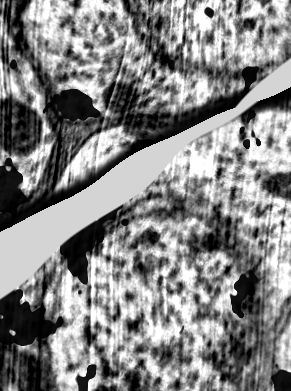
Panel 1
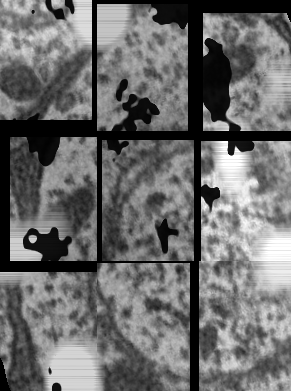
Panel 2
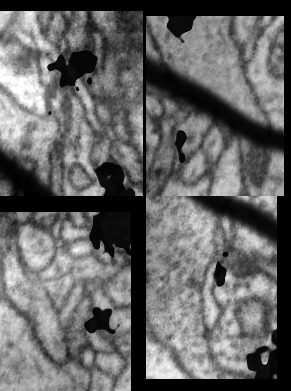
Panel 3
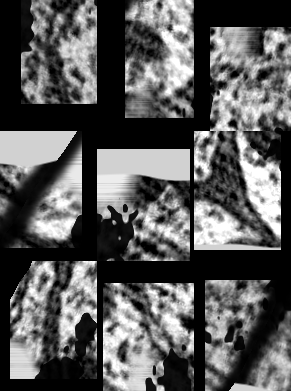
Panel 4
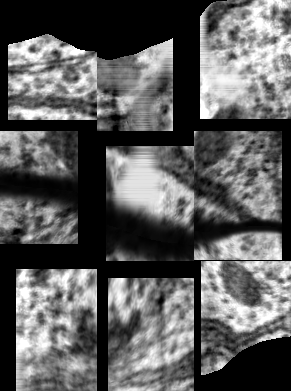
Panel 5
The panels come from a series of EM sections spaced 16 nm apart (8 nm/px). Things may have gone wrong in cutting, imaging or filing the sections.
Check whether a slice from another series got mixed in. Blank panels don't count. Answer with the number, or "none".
3

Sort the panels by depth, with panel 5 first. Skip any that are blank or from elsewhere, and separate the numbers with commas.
5, 4, 2, 1

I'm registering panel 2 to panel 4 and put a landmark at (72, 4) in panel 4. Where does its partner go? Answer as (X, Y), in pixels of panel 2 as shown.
(108, 327)

